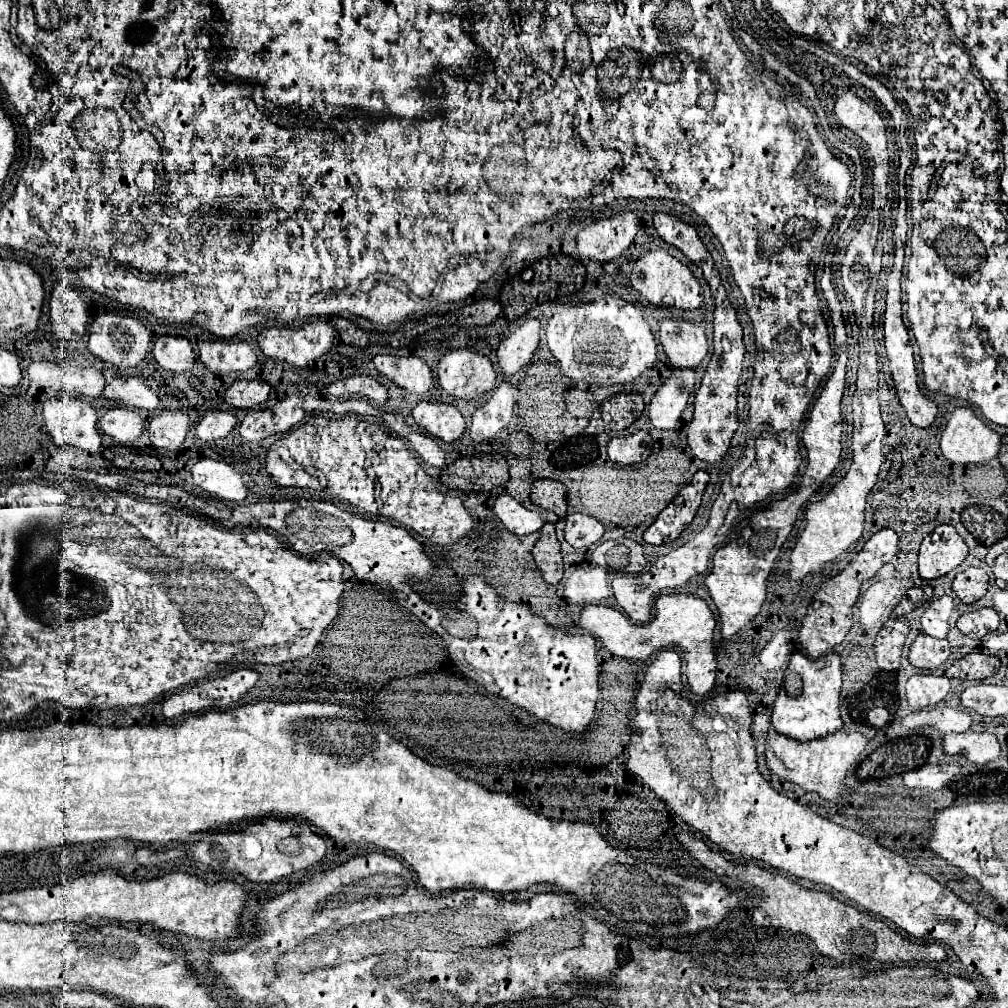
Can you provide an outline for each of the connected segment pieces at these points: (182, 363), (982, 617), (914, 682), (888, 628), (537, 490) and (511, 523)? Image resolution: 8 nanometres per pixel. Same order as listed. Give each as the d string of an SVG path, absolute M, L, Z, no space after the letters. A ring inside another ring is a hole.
M159 336L153 346L153 356L167 372L189 372L195 364L191 342L183 336Z
M977 608L973 612L959 616L957 620L957 628L967 638L983 638L985 634L997 630L997 626L999 626L999 616L993 608Z
M917 674L907 680L907 700L913 710L933 708L951 690L951 680L945 676L931 676L931 674Z
M895 618L887 620L875 638L875 656L881 670L891 672L899 668L901 650L905 646L905 636L909 634L909 620Z
M539 478L531 486L531 502L555 512L559 518L567 516L567 490L563 482Z
M509 494L497 496L493 510L501 518L501 522L507 526L507 530L511 530L513 534L519 534L519 536L533 534L533 532L541 530L545 524L537 512L527 510Z

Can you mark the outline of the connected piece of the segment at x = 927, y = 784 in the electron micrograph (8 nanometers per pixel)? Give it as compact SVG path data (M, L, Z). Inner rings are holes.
M925 764L921 768L909 770L903 774L905 786L909 788L927 788L927 790L939 790L943 788L951 776L955 776L961 770L959 764Z

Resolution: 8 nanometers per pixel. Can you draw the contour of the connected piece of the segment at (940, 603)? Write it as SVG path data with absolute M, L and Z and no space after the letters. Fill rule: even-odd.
M941 596L939 600L931 602L924 610L920 624L923 630L921 634L933 636L933 638L945 638L949 632L949 616L953 612L955 604L951 596Z

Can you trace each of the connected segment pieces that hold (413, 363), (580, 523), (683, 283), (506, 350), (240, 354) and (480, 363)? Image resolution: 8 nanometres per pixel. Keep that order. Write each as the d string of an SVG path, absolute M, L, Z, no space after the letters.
M379 354L373 358L375 368L393 380L397 386L415 392L415 394L425 394L433 386L433 374L431 368L417 356L387 356Z
M569 514L565 518L565 540L573 548L589 548L601 540L605 528L599 520L585 514Z
M653 250L641 256L633 266L631 284L645 300L649 300L655 306L697 310L703 304L703 288L699 280L693 276L693 272L683 262L679 262L665 250Z
M527 320L497 348L497 360L505 376L513 376L527 366L539 346L539 320Z
M205 340L199 348L199 360L215 374L229 374L253 368L257 354L247 342Z
M459 348L441 356L437 378L447 394L455 398L475 398L495 388L497 374L487 356Z

